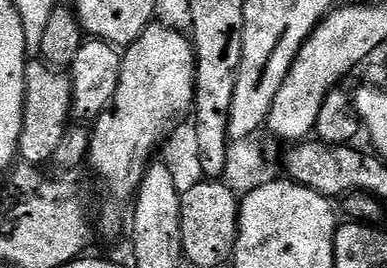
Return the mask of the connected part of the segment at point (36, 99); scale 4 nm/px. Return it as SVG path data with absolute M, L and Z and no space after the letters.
M34 57L26 64L24 73L24 117L22 132L18 142L18 155L22 163L46 165L51 162L56 153L56 145L60 145L67 127L72 123L72 85L69 74L65 70L55 69L41 57Z

